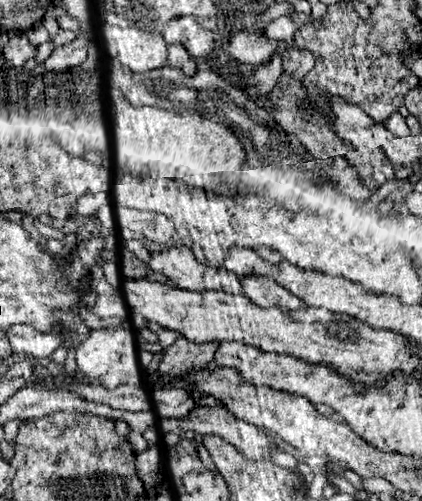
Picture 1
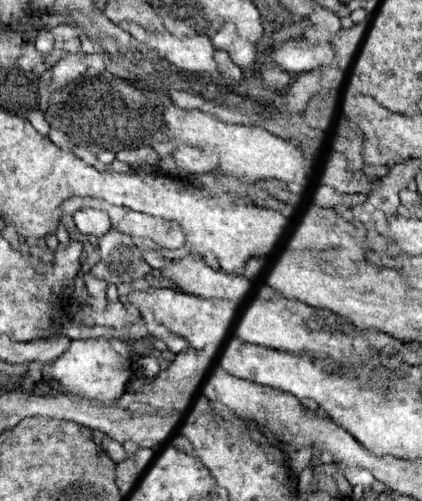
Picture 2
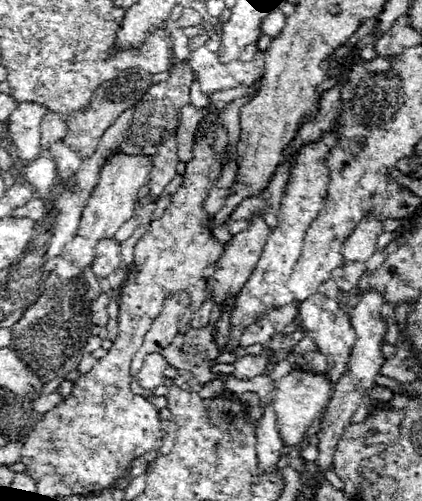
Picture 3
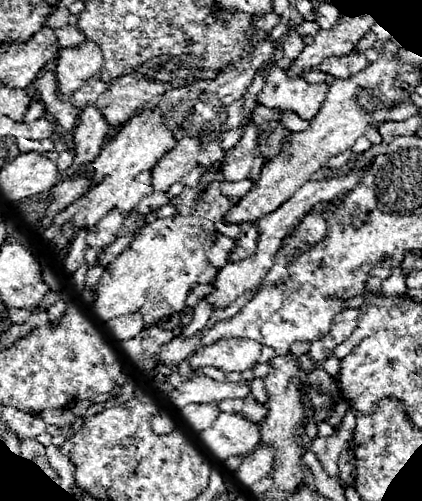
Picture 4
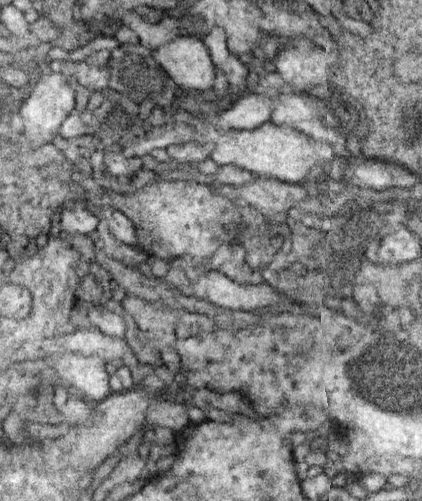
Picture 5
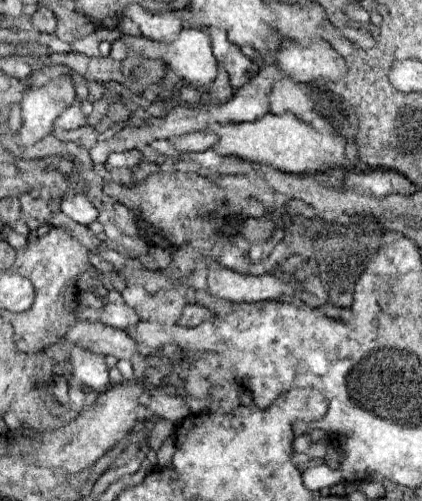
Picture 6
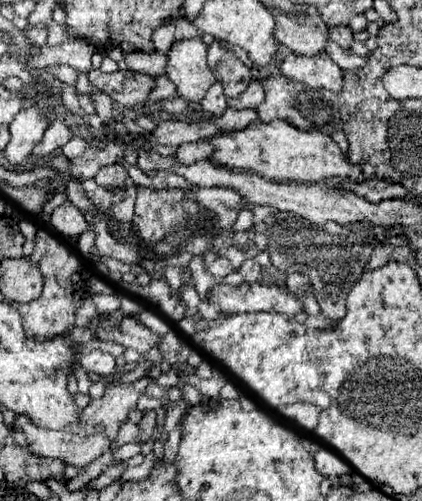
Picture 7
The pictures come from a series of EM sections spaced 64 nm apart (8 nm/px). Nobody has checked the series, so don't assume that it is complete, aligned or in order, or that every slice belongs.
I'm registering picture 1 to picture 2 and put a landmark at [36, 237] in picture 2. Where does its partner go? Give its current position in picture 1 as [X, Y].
[53, 231]

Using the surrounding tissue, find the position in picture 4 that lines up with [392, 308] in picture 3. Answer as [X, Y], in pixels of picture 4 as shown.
[350, 393]

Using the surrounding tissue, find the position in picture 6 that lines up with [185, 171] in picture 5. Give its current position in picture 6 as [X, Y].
[186, 162]

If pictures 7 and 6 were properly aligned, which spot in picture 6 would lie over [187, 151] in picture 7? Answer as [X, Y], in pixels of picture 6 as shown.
[196, 138]

